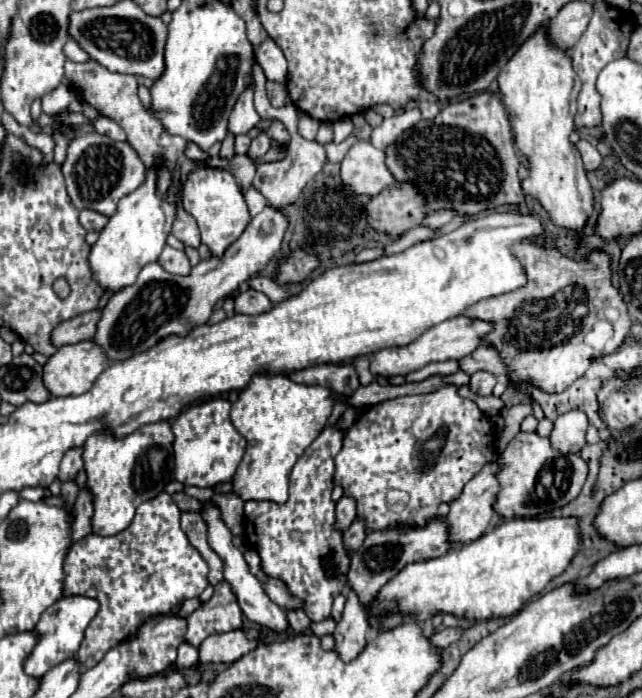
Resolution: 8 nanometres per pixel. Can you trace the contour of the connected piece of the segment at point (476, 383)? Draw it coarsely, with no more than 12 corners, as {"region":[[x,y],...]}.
{"region":[[476,372],[470,378],[470,390],[490,396],[496,376]]}

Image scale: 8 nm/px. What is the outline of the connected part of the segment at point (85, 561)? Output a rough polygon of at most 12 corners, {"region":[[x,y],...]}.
{"region":[[166,492],[64,560],[64,596],[100,612],[76,654],[104,654],[208,586]]}

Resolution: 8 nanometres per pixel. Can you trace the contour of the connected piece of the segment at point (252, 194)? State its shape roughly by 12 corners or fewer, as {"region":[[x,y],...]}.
{"region":[[253,186],[244,194],[253,218],[267,205]]}

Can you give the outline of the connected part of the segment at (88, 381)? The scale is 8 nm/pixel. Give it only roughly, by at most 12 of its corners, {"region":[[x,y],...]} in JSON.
{"region":[[92,340],[58,348],[44,364],[52,396],[84,394],[108,366]]}

